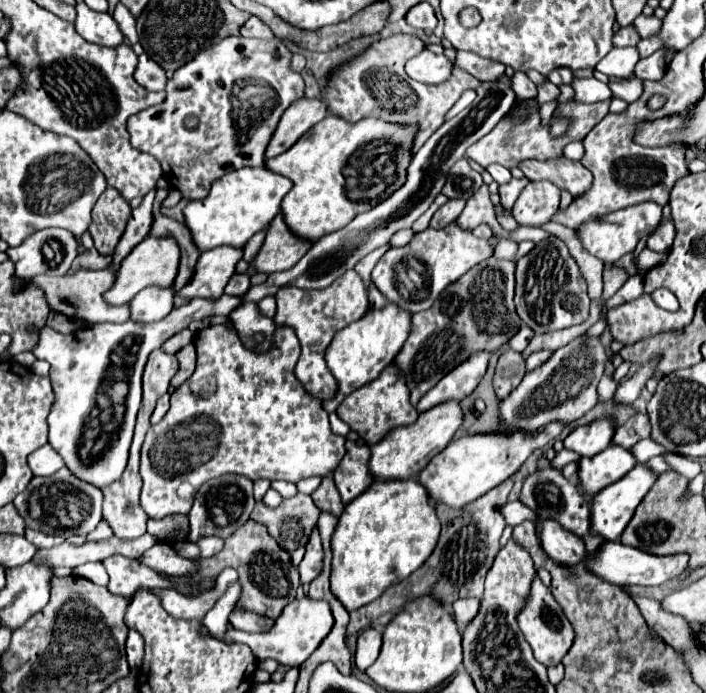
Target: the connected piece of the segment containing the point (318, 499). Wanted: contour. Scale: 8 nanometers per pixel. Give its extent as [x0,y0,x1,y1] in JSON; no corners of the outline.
[311,477,343,517]

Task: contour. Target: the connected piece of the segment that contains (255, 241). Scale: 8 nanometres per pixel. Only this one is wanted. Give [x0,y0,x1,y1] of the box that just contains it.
[243,231,265,263]

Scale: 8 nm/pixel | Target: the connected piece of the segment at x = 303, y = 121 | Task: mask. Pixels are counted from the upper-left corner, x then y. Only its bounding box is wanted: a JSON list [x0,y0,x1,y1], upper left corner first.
[265,99,327,157]

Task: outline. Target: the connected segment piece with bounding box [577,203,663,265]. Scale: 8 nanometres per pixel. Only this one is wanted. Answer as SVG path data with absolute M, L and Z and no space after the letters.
M641 203L641 205L633 205L629 209L621 209L617 213L609 213L601 219L595 219L595 221L587 221L585 225L581 225L577 229L579 237L581 237L581 243L583 247L595 255L597 259L601 259L605 265L611 265L615 263L617 259L621 259L625 253L631 253L639 239L653 233L653 229L659 225L663 217L663 207L657 205L657 203Z

